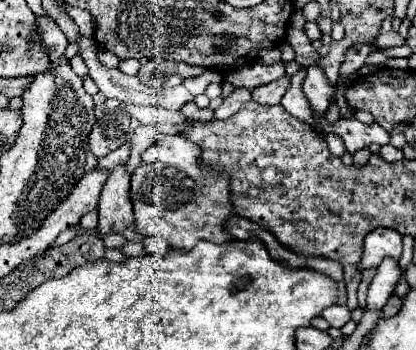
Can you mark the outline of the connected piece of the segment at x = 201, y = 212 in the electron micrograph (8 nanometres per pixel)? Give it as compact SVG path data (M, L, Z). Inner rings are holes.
M181 135L165 137L141 155L141 163L131 175L131 203L135 211L135 231L143 237L163 237L171 249L189 251L199 239L225 243L235 237L225 229L233 211L229 173L201 163L201 147Z

